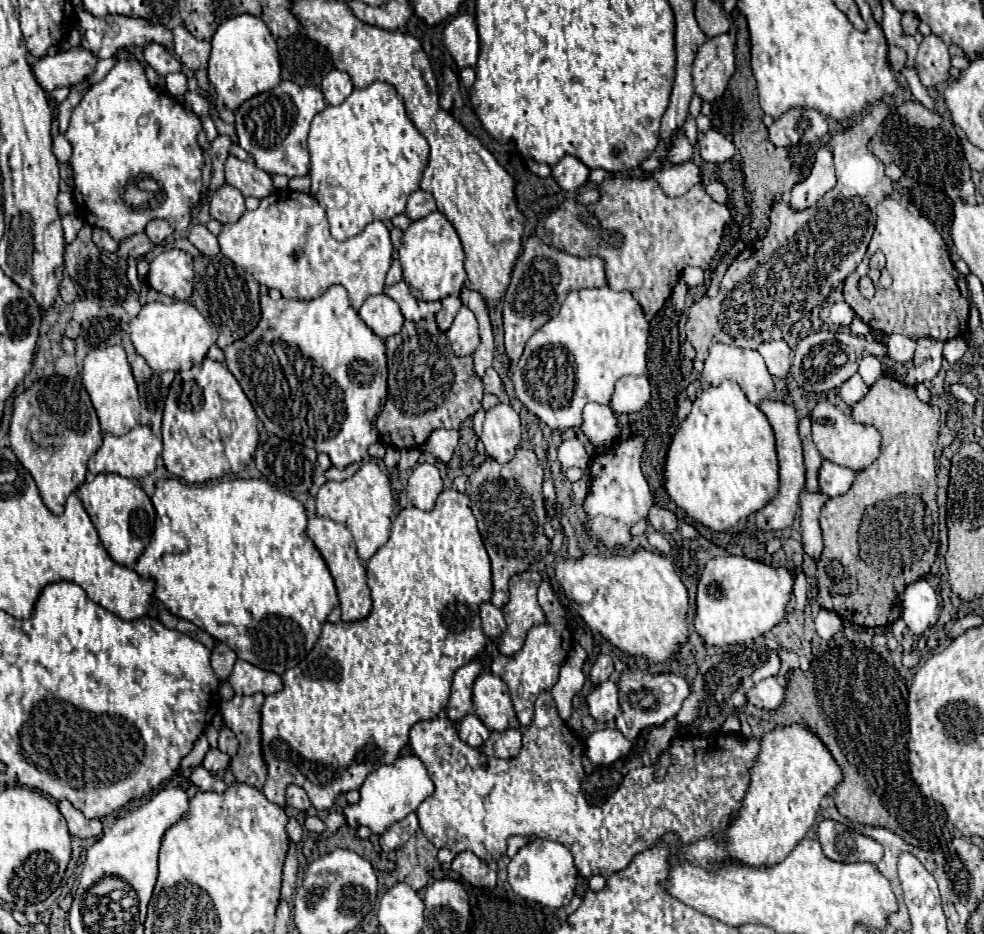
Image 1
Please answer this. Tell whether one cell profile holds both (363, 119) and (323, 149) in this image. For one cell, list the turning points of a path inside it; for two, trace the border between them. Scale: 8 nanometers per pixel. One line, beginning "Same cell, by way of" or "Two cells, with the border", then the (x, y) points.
Same cell, by way of (343, 130), (332, 126)

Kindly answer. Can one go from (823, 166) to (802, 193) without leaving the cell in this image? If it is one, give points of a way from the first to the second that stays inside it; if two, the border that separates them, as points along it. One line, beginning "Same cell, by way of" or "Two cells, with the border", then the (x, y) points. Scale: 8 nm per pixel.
Same cell, by way of (801, 192)

